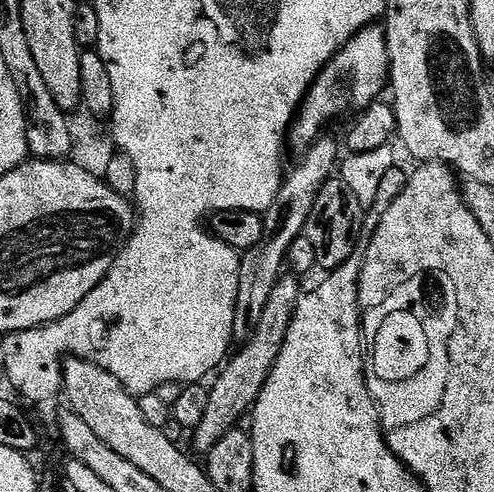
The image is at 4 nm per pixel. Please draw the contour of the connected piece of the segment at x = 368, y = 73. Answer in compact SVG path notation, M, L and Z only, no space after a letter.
M379 24L355 33L346 44L324 65L308 86L307 93L299 104L298 112L290 125L290 141L299 147L307 147L325 132L324 129L335 117L351 114L371 105L385 92L388 75L388 48L386 35Z

